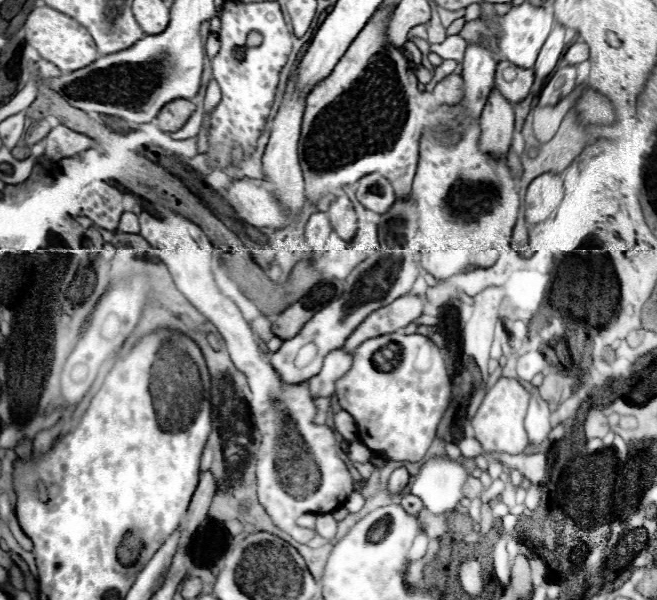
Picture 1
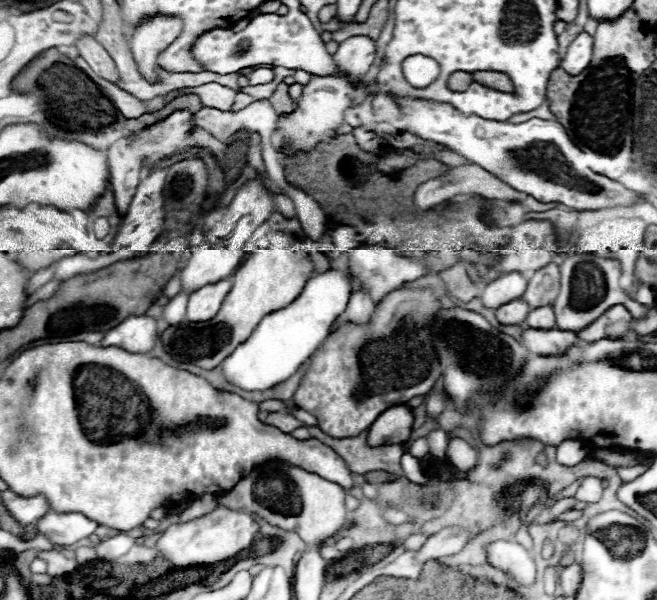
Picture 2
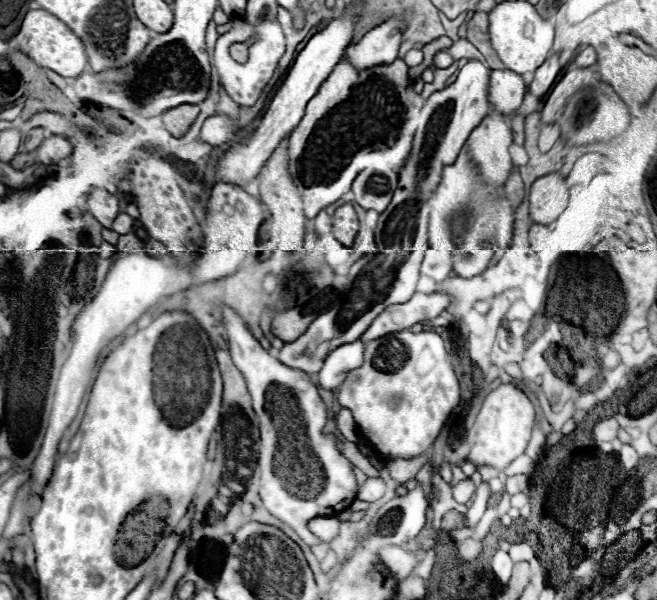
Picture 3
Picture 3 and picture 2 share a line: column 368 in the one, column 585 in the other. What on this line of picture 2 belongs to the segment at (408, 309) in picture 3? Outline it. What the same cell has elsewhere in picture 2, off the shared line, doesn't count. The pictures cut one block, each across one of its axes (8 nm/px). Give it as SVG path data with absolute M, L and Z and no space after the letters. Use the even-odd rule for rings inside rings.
M616 304L608 308L600 318L596 318L592 324L588 324L584 330L578 330L576 334L580 340L586 340L586 342L596 342L600 338L618 340L628 334L630 322L632 322L630 312L622 304Z

